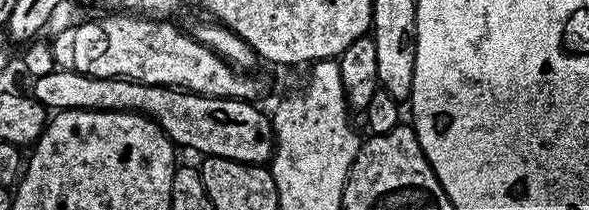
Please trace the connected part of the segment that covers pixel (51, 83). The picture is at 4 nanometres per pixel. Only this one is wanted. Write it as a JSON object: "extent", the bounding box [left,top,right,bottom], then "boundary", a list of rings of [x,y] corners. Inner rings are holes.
{"extent":[33,68,273,164],"boundary":[[[56,68],[33,81],[34,99],[49,111],[88,109],[90,111],[131,112],[157,121],[173,143],[196,150],[202,156],[222,157],[245,164],[267,163],[273,157],[273,123],[266,113],[260,114],[251,101],[200,96],[181,89],[156,87],[133,80],[98,79],[89,73]]]}

